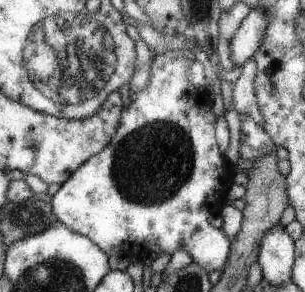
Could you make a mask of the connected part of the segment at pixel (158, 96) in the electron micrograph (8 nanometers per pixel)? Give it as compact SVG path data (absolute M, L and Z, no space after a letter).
M173 49L172 51L165 51L162 55L153 55L150 66L149 82L147 86L140 90L133 98L130 98L127 108L122 108L120 112L119 124L116 127L116 132L112 136L111 142L103 150L93 155L85 163L81 164L79 168L69 178L61 183L58 190L50 198L50 208L56 218L57 222L72 229L73 232L80 233L83 236L89 237L107 256L113 254L121 255L123 257L134 256L139 260L143 260L147 255L155 253L171 254L177 249L186 250L192 261L198 264L207 272L219 271L228 260L228 252L230 248L230 239L225 236L222 228L216 229L209 224L207 219L216 213L221 213L223 206L227 204L227 194L232 183L232 177L236 172L236 167L227 162L226 158L221 156L221 151L218 149L215 136L213 136L213 113L211 110L211 100L209 94L200 88L193 88L188 80L186 71L190 67L190 60L183 55L181 49Z

